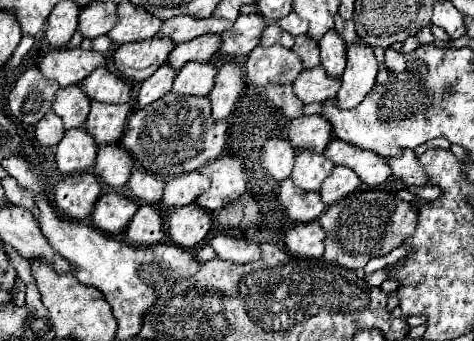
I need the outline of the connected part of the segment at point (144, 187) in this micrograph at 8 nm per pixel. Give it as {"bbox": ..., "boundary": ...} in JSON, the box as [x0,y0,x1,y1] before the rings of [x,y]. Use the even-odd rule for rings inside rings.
{"bbox":[128,171,164,205],"boundary":[[[134,171],[134,173],[130,175],[128,189],[130,189],[130,193],[132,193],[134,197],[138,197],[140,201],[144,201],[144,203],[148,203],[148,205],[154,205],[154,203],[158,203],[158,201],[162,199],[164,181],[152,177],[152,175]]]}

